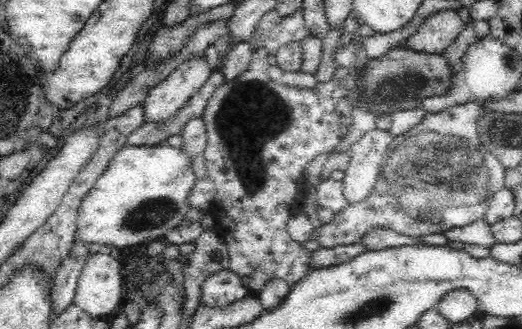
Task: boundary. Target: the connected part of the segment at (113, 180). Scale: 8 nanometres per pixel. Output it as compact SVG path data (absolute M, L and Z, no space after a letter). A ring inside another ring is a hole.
M167 142L139 147L125 144L79 208L79 237L117 248L133 246L147 238L163 238L168 230L187 220L192 210L189 198L198 182L193 161L188 152Z

